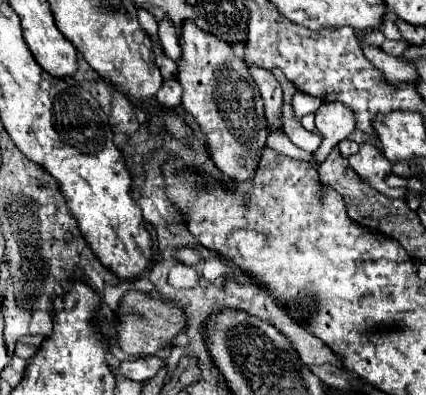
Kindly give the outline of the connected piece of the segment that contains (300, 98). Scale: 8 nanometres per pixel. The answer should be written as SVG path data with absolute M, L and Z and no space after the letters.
M297 92L291 100L291 106L293 106L293 118L295 120L301 120L305 114L311 114L315 112L315 108L319 108L319 104L323 104L321 100L315 100L313 96L307 96L303 92Z

